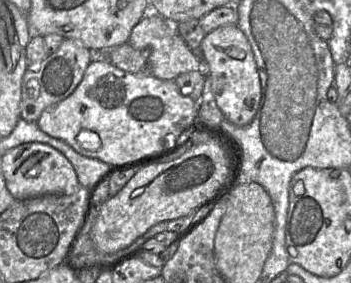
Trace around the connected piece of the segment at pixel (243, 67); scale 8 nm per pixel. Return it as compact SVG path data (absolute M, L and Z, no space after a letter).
M237 25L219 27L206 34L200 46L200 59L205 64L205 76L211 82L211 89L218 108L225 119L238 127L249 125L258 110L261 100L261 83L250 43Z

